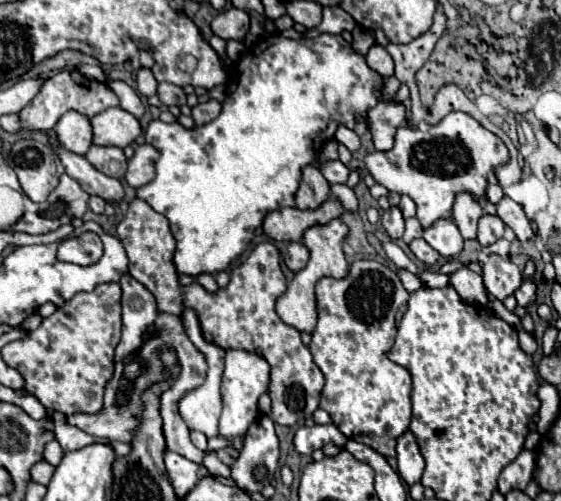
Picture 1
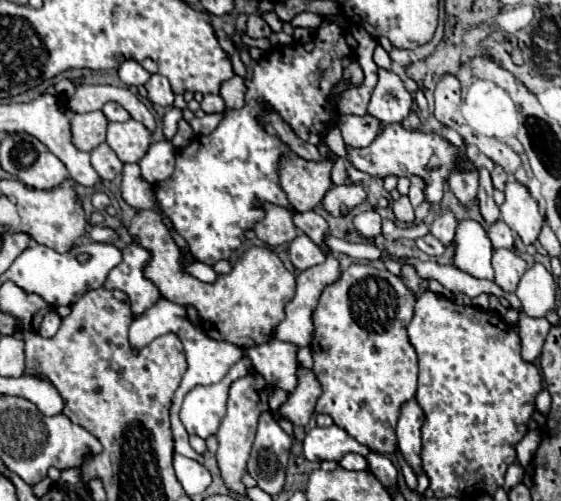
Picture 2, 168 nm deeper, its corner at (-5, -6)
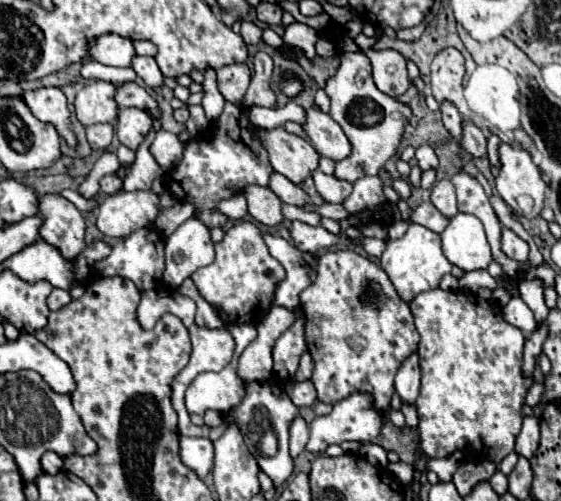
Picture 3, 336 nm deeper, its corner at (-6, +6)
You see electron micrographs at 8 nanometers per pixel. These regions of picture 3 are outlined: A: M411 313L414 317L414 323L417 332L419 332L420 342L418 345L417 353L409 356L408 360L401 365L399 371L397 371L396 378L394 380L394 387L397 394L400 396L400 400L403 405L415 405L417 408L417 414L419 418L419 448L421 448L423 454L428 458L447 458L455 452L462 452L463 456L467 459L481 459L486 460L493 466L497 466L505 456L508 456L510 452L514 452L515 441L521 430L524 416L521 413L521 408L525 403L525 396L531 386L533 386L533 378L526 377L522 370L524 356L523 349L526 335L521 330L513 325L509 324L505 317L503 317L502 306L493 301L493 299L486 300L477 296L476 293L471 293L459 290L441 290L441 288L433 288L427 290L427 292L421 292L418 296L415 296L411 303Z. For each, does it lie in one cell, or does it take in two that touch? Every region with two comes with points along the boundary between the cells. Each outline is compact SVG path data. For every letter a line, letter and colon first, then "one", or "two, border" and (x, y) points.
A: two, border (417, 353), (420, 387), (414, 404)

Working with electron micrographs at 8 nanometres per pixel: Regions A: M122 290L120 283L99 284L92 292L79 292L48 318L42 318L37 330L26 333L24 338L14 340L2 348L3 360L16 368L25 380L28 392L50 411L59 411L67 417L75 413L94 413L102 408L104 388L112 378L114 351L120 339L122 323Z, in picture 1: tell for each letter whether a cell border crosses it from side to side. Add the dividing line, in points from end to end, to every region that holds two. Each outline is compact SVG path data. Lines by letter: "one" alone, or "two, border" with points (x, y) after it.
A: one

